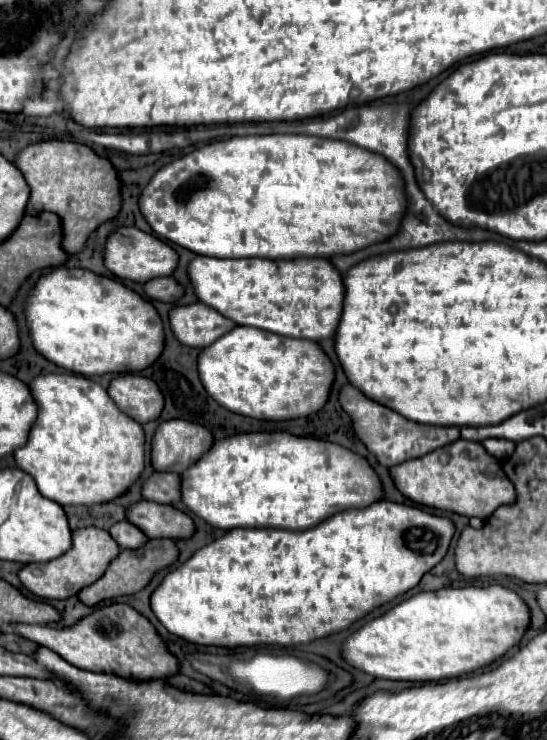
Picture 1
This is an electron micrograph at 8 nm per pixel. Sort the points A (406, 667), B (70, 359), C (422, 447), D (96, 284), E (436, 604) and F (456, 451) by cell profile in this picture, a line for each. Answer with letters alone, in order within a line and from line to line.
A E
B D
C
F

